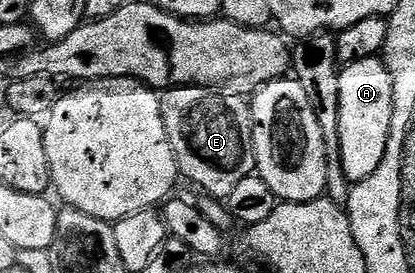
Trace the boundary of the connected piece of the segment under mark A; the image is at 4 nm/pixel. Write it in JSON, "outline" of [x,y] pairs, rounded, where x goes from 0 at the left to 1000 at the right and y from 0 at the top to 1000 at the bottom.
{"outline":[[[920,212],[882,216],[839,231],[819,256],[822,443],[817,513],[822,516],[822,619],[846,674],[880,663],[918,604],[928,546],[937,531],[937,458],[947,414],[947,297],[937,253]]]}

